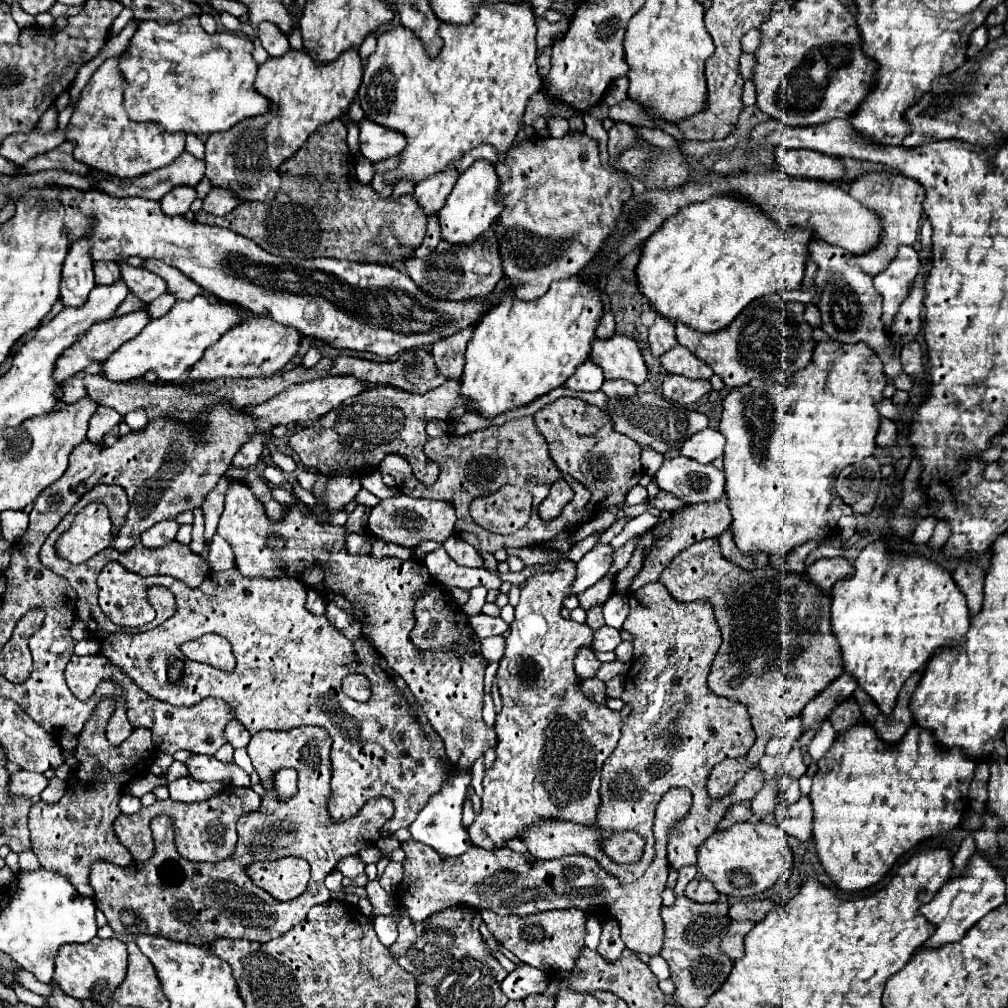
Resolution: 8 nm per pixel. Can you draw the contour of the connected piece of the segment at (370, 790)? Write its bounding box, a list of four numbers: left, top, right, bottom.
[98,562,448,836]

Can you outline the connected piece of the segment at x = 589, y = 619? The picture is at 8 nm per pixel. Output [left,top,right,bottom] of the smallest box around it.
[586,604,604,630]

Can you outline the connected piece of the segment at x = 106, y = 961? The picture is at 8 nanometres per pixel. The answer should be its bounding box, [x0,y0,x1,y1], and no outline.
[52,938,128,1006]

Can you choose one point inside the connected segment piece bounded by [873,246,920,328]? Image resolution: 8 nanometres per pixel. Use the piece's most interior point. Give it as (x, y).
(894, 283)

